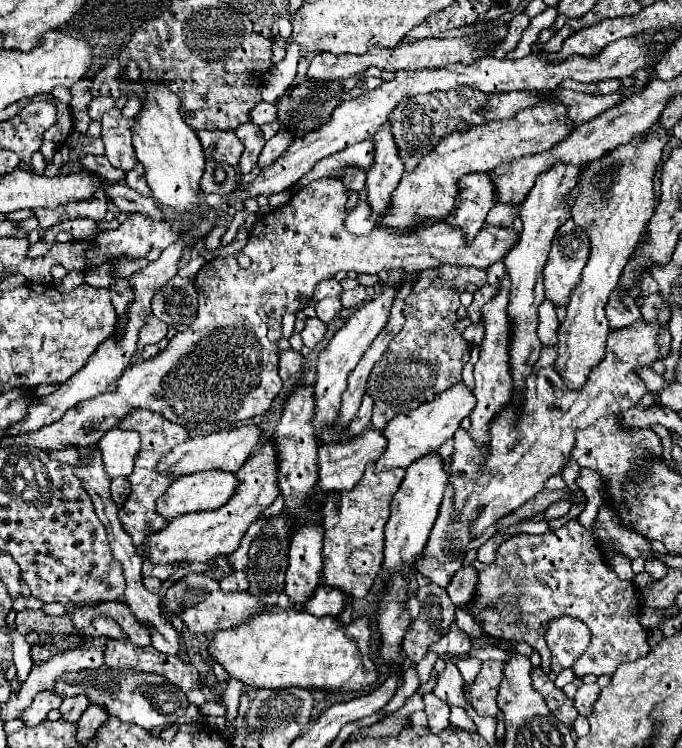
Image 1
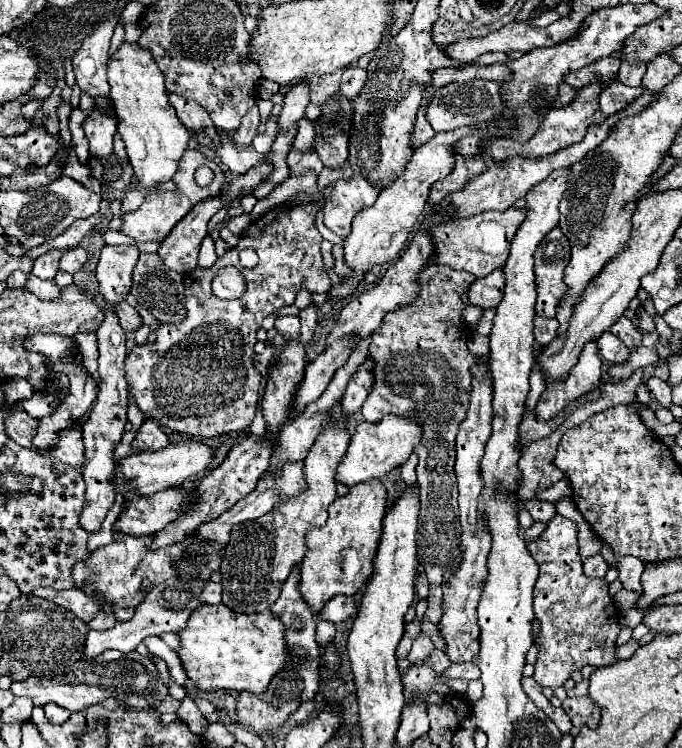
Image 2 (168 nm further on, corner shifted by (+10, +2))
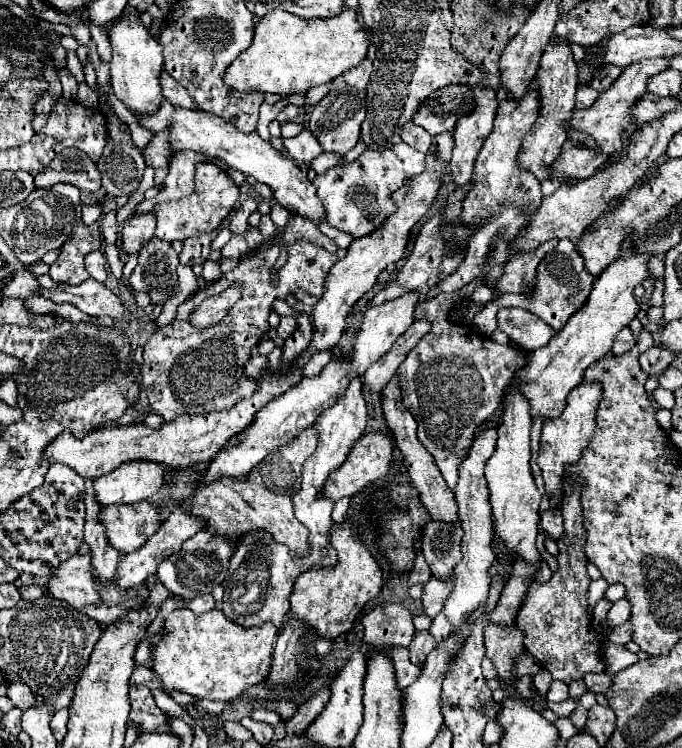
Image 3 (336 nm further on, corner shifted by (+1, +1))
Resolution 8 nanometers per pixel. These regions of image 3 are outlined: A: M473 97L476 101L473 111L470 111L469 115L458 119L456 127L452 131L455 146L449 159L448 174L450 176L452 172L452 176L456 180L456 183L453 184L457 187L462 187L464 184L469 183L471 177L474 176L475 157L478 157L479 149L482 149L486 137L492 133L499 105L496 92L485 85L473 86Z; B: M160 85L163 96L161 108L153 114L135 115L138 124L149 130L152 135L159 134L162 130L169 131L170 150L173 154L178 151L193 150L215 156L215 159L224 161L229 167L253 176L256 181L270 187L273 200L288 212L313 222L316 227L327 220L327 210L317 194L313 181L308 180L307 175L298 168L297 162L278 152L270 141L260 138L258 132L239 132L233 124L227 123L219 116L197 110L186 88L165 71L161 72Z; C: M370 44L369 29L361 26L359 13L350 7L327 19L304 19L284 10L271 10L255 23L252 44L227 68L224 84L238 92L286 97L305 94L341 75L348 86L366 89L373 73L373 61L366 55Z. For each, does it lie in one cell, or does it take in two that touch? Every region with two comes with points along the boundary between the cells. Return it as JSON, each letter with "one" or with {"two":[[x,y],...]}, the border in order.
{"A":"one","B":{"two":[[163,99],[167,99],[176,106],[196,109]]},"C":{"two":[[366,58],[353,67],[341,75]]}}

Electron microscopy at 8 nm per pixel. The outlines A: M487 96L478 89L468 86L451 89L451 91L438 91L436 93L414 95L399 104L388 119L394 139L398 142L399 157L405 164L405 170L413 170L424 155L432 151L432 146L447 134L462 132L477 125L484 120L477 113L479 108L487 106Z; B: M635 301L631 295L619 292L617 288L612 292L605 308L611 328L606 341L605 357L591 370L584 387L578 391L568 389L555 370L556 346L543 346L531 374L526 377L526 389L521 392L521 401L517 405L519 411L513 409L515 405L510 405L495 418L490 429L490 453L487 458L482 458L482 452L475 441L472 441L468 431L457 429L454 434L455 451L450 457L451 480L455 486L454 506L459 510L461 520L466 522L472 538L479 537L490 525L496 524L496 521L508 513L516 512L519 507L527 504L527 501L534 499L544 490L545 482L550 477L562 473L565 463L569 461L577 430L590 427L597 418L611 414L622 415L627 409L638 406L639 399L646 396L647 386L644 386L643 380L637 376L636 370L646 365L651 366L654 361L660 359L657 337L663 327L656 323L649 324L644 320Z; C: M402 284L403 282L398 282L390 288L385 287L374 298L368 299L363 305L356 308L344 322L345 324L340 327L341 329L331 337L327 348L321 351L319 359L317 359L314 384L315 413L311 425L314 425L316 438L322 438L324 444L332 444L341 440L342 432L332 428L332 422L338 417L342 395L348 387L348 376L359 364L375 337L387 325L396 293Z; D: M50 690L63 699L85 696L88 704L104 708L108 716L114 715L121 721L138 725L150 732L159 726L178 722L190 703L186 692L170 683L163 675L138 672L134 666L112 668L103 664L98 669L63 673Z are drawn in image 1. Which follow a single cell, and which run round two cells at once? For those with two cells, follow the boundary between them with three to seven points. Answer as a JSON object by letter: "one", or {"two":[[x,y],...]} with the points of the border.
{"A":"one","B":{"two":[[642,318],[628,326],[611,331]]},"C":"one","D":"one"}

